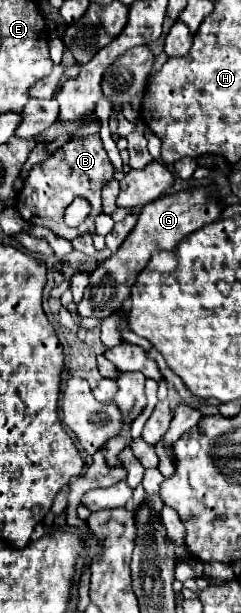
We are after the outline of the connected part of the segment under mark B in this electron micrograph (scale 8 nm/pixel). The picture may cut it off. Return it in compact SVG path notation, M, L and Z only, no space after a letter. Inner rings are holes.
M87 135L87 137L77 137L71 139L69 143L65 143L63 147L59 147L45 163L35 165L29 171L29 177L25 179L21 197L19 197L19 207L17 211L21 213L21 217L25 219L25 207L27 207L27 221L31 225L39 225L39 227L47 227L51 231L55 231L57 235L73 241L75 237L89 233L95 235L95 223L93 219L101 213L101 187L113 179L113 165L109 161L107 151L103 149L103 143L99 139L99 135ZM77 197L85 197L91 203L91 215L75 229L69 229L63 223L63 209Z

